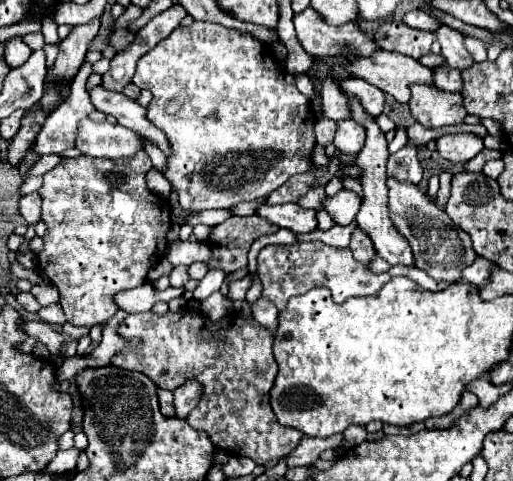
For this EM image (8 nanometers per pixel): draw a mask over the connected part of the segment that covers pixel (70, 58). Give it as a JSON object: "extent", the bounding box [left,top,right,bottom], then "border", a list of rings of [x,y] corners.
{"extent":[42,17,100,109],"border":[[[100,17],[92,19],[86,25],[76,25],[72,29],[72,33],[66,39],[62,39],[58,59],[46,77],[46,95],[42,97],[42,105],[46,109],[54,107],[54,103],[58,101],[58,85],[56,83],[64,81],[68,77],[72,79],[78,73],[78,67],[82,65],[88,45],[98,33],[98,27],[100,27]]]}

